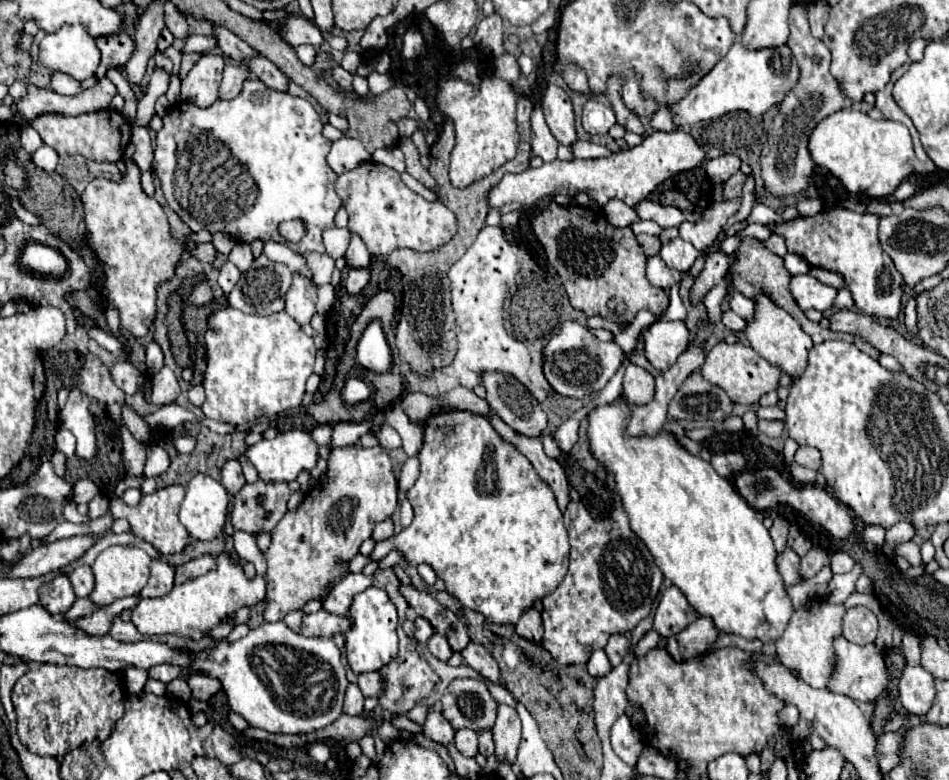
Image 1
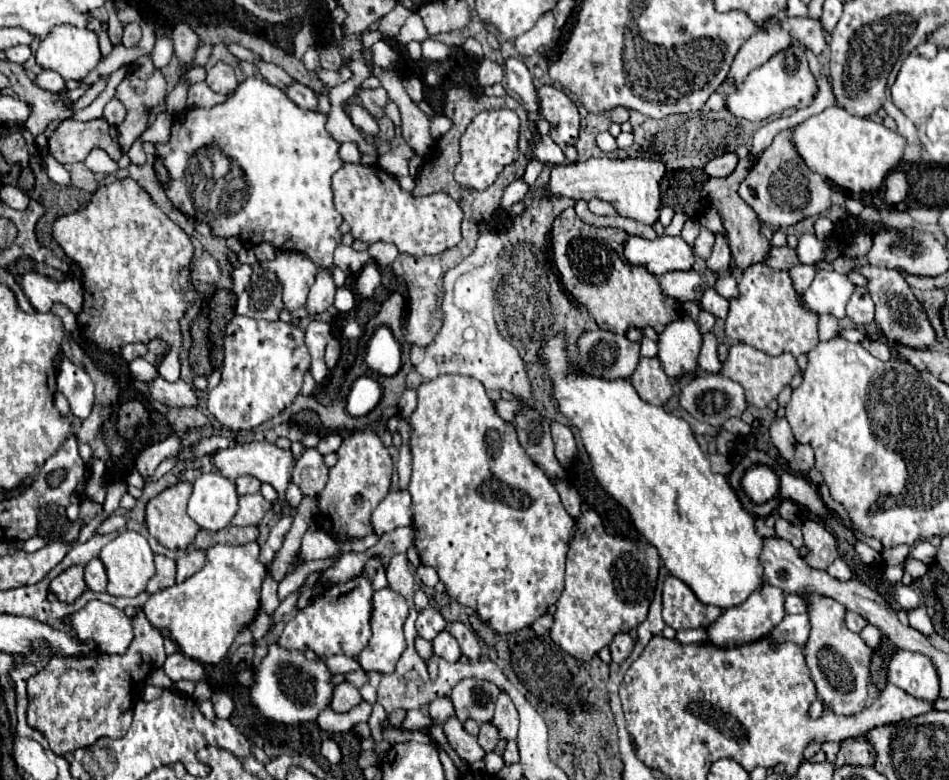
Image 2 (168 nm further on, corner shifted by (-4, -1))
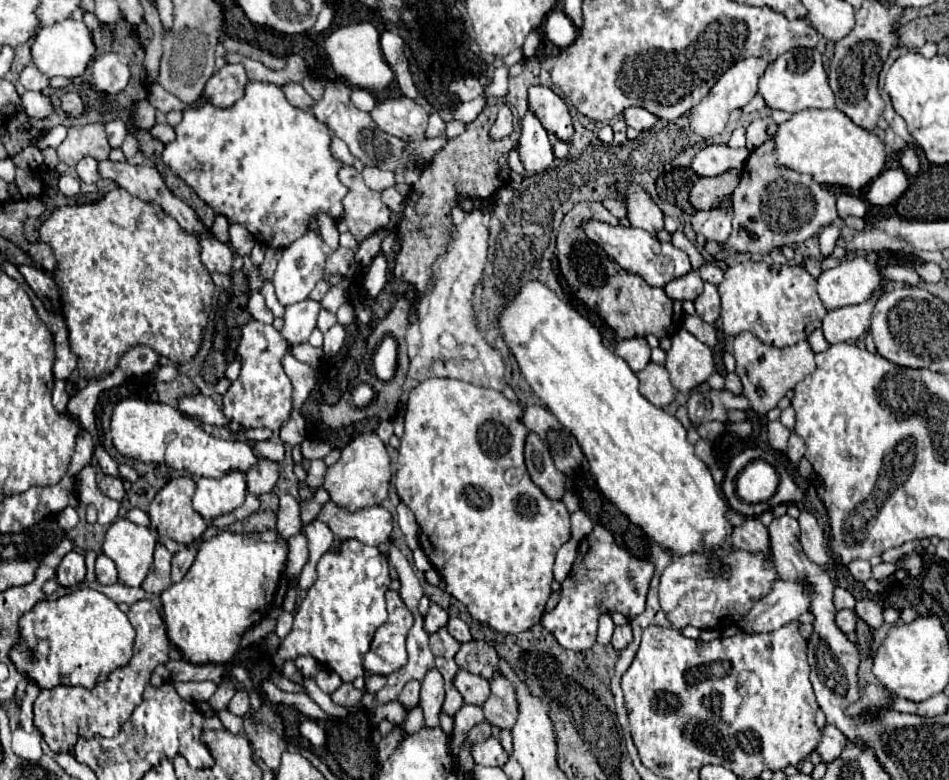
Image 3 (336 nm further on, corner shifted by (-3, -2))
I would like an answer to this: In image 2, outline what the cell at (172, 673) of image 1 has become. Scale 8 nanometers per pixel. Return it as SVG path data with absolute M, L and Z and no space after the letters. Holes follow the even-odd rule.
M172 653L168 655L166 659L166 675L176 683L176 681L204 681L206 679L206 673L204 673L204 667L200 661L194 661L194 659L188 659L184 653Z

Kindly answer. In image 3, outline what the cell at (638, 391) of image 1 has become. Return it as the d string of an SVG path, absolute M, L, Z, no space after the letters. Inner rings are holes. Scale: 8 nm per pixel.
M649 362L641 372L637 372L639 378L639 392L655 406L667 408L675 400L675 390L671 382L667 380L665 366Z

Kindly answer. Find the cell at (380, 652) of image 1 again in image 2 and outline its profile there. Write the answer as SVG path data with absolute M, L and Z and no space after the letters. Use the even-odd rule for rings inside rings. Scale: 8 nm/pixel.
M390 587L380 589L380 591L374 593L372 639L370 639L368 647L358 655L358 663L362 665L362 669L366 673L370 673L370 671L392 673L396 669L396 663L406 649L406 641L404 641L404 633L402 633L402 625L404 625L406 617L408 617L408 605L406 605L406 599L400 593L396 593Z

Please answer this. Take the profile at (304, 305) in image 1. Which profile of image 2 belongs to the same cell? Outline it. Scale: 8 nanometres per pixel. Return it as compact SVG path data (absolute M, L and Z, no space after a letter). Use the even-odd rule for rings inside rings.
M278 253L274 261L259 262L274 273L282 285L282 301L286 309L298 309L306 303L308 291L316 279L318 267L302 253Z

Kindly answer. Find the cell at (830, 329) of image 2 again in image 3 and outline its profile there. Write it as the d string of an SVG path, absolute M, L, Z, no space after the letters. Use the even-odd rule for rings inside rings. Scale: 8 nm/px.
M877 294L869 298L869 302L863 302L861 306L845 306L841 310L831 310L823 318L823 336L829 344L845 342L845 340L857 340L869 330L869 320L873 306L877 302Z

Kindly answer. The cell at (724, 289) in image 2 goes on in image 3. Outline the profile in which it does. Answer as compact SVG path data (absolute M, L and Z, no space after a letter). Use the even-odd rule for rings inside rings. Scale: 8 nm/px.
M707 262L707 264L703 264L703 266L699 268L699 276L701 276L705 282L711 282L711 284L715 284L715 286L719 286L719 284L723 282L723 272L721 272L717 266L713 266L711 262Z

